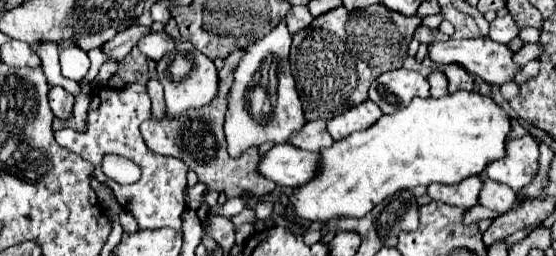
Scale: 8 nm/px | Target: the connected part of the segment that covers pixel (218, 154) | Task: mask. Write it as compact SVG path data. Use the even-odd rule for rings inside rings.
M243 51L231 53L225 59L223 69L219 69L219 89L217 89L217 95L215 95L215 99L209 105L205 105L201 109L189 109L189 111L181 113L175 119L171 119L169 115L163 115L163 119L153 119L151 117L151 119L141 123L141 133L143 133L145 143L149 145L149 149L153 149L159 155L169 155L169 157L181 159L191 171L197 173L199 181L205 183L207 189L225 193L227 199L249 195L253 201L257 201L259 197L269 195L275 189L273 181L261 179L261 175L255 169L255 165L259 161L259 151L257 151L257 147L249 147L241 157L233 159L227 153L225 133L223 133L225 101L227 101L229 85L233 83L233 69L237 67L237 61L241 59L241 53Z

